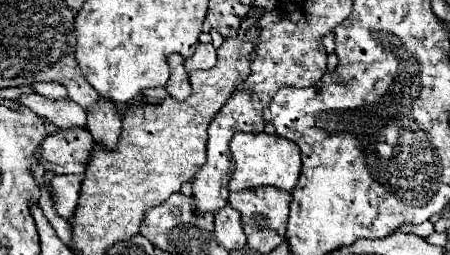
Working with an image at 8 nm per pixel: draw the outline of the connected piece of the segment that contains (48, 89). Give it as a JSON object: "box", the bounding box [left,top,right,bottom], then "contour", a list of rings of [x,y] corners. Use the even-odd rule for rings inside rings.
{"box":[30,81,68,99],"contour":[[[38,81],[38,83],[30,83],[30,87],[44,95],[44,97],[50,97],[50,99],[60,99],[60,97],[68,97],[66,89],[60,85],[60,83],[44,83],[44,81]]]}

